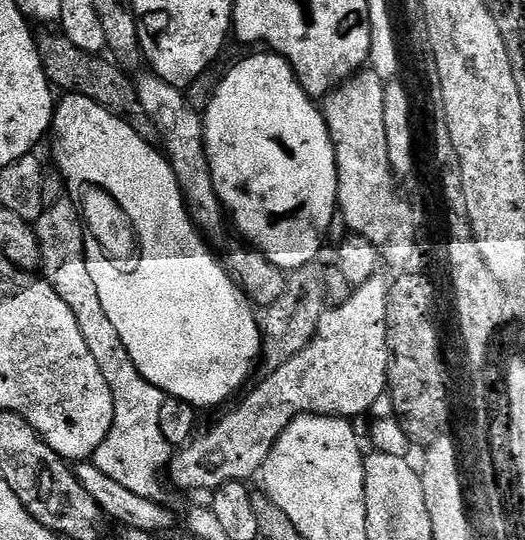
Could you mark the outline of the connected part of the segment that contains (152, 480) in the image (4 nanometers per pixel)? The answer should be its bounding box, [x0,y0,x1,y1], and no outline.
[33,197,172,500]

